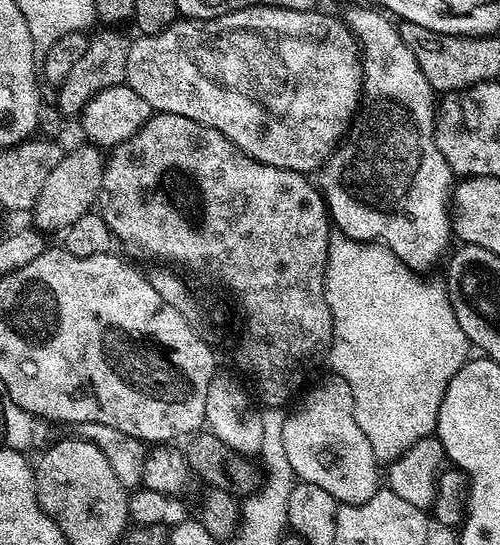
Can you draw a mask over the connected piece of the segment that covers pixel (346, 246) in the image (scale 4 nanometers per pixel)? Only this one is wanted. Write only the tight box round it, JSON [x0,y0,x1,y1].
[323,234,469,462]

